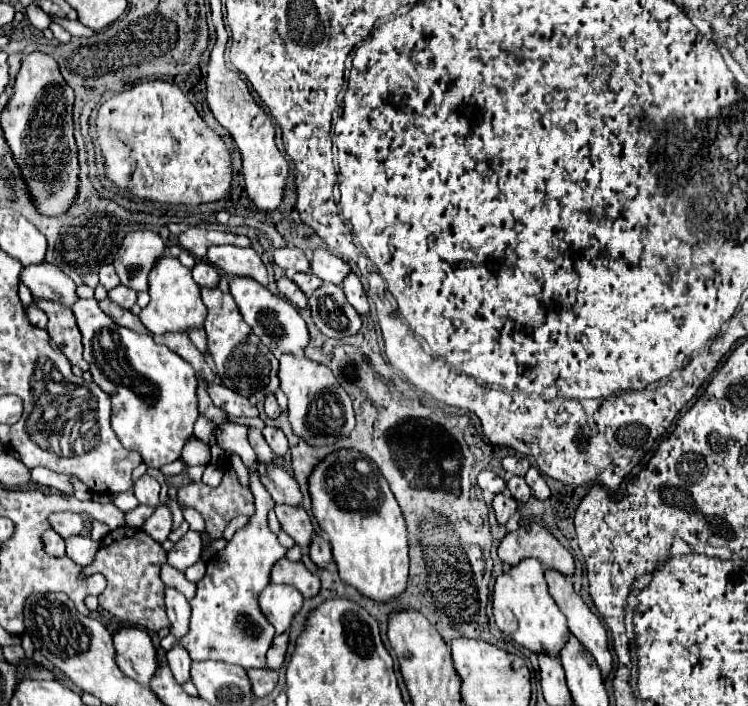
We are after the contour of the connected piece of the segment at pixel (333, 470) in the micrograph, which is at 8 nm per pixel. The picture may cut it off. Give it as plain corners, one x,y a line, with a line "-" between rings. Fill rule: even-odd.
355,449
333,451
313,467
309,475
309,495
313,501
313,515
319,527
325,531
325,537
333,545
333,559
339,567
341,579
353,585
365,597
379,603
401,595
405,591
409,573
405,519
399,503
395,501
395,495
389,489
387,479
381,475
377,465
367,455

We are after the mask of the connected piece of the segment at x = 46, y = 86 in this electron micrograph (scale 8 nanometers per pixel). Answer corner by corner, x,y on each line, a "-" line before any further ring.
29,53
21,63
13,95
1,113
1,129
13,159
21,167
21,177
37,211
43,215
61,215
79,193
79,155
73,127
73,89
67,87
53,57

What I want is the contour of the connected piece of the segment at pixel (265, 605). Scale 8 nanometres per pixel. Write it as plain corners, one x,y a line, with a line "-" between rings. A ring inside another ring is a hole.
269,583
259,597
259,607
265,619
275,627
275,633
281,635
289,629
293,615
301,609
303,595
289,585

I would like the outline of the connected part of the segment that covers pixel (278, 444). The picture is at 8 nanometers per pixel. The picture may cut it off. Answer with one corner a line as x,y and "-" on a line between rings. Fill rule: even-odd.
263,427
263,437
267,439
269,447
271,447
279,457
283,457
283,455
287,453
289,445
287,445
287,437
283,435
281,429
277,429
277,427

